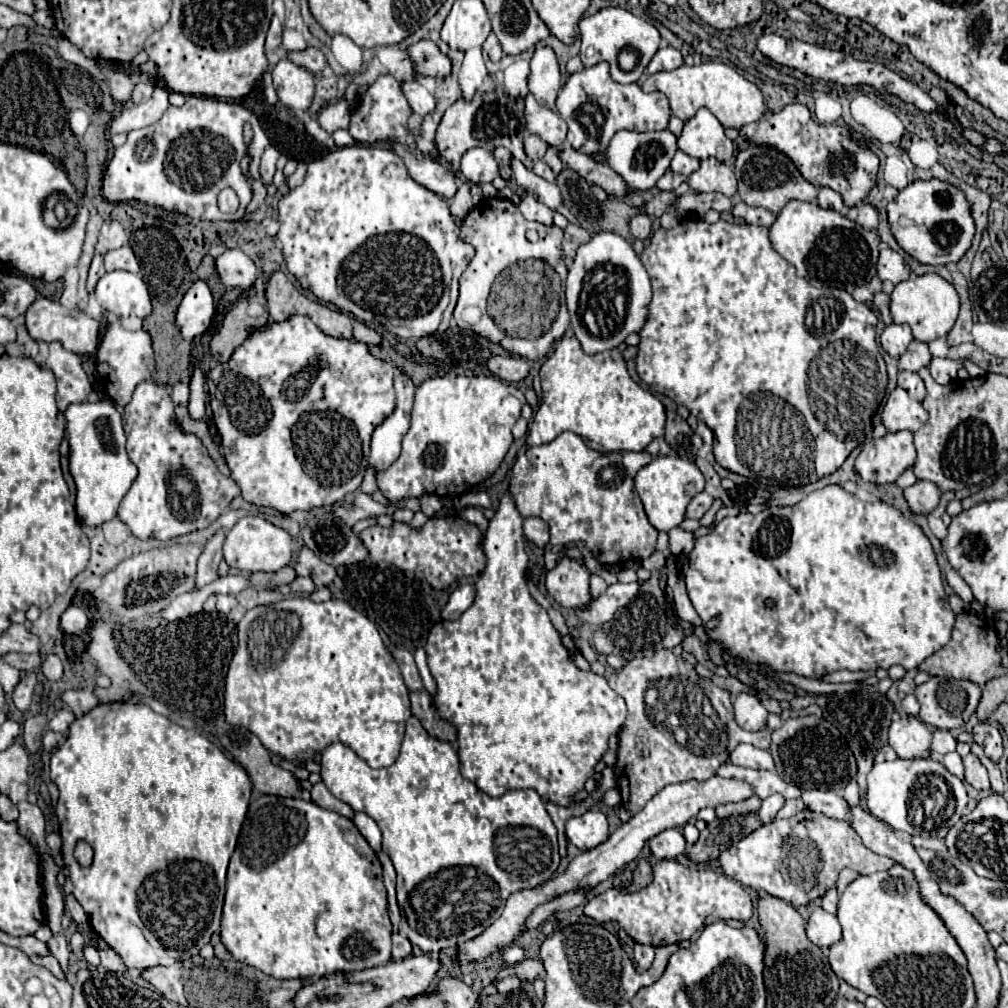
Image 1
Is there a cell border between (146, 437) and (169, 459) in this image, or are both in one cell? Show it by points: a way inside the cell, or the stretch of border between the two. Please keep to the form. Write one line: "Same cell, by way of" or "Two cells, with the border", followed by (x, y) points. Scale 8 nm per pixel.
Same cell, by way of (159, 443)

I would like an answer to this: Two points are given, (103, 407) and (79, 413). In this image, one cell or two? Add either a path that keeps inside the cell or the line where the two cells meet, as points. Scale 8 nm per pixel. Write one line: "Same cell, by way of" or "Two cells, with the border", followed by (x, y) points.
Same cell, by way of (91, 410)

